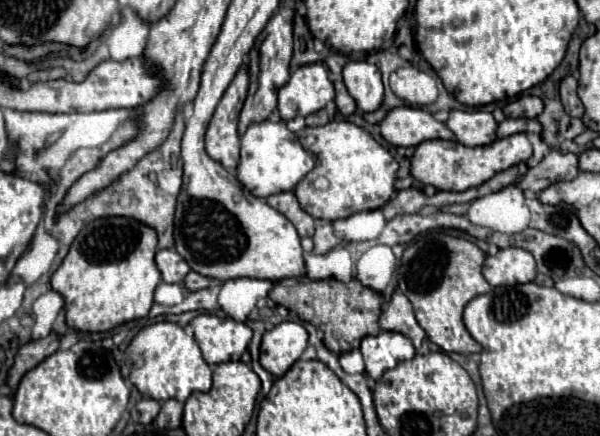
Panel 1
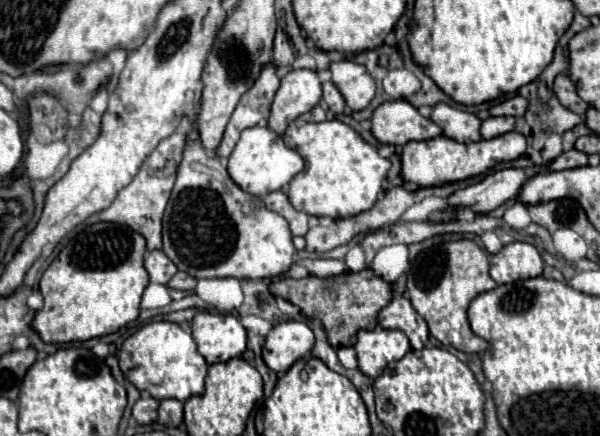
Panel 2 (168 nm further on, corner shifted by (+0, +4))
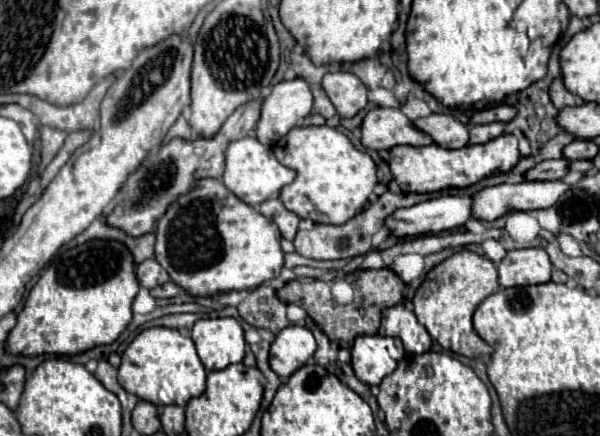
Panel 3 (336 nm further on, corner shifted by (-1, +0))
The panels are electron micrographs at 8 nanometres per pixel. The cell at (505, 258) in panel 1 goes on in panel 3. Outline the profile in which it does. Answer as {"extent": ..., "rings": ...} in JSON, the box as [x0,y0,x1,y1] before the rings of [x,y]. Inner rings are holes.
{"extent":[498,248,550,288],"rings":[[[542,248],[510,250],[498,264],[498,284],[502,288],[544,284],[550,280],[550,258]]]}

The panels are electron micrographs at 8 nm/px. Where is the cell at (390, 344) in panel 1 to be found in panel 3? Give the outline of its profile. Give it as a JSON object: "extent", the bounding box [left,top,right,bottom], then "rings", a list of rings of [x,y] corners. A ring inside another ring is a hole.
{"extent":[352,336,404,384],"rings":[[[358,336],[352,346],[352,368],[366,384],[380,384],[404,356],[402,340],[388,336]]]}

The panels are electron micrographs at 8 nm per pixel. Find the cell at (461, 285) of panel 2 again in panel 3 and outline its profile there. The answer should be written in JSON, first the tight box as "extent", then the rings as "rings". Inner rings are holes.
{"extent":[414,250,498,358],"rings":[[[460,250],[434,266],[420,288],[414,294],[414,314],[418,322],[428,330],[432,340],[436,340],[444,350],[462,354],[466,358],[480,358],[490,356],[492,346],[486,344],[472,326],[472,314],[476,306],[488,298],[490,294],[498,292],[498,274],[496,266],[490,258],[480,256],[472,250]]]}

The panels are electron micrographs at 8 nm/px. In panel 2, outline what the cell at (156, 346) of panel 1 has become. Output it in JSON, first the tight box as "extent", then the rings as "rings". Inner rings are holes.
{"extent":[119,322,207,402],"rings":[[[151,322],[129,336],[119,350],[119,368],[123,376],[141,392],[147,392],[155,400],[177,398],[185,402],[187,398],[201,394],[205,388],[207,362],[197,352],[197,344],[191,332],[185,332],[175,322]]]}

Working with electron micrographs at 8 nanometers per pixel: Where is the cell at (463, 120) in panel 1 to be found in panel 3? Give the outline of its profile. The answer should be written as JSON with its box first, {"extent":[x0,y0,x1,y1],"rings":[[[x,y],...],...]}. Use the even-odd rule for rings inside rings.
{"extent":[414,114,470,148],"rings":[[[430,114],[414,120],[414,126],[432,136],[442,148],[464,148],[470,140],[468,128],[452,114]]]}

